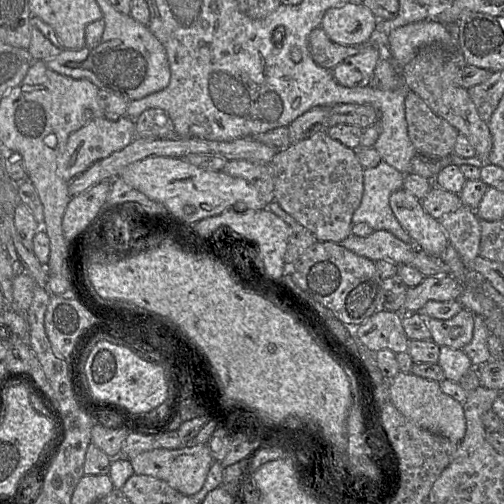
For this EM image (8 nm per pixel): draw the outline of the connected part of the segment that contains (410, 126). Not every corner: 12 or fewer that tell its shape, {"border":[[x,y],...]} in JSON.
{"border":[[417,94],[404,99],[407,132],[426,159],[453,153],[458,131]]}

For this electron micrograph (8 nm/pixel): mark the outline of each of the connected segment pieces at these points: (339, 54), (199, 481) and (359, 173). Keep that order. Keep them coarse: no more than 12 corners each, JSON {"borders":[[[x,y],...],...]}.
{"borders":[[[321,26],[309,35],[313,60],[332,70],[374,40],[357,46],[334,43]],[[207,444],[158,448],[130,459],[134,474],[186,496],[203,487],[214,459]],[[317,131],[279,149],[274,199],[317,241],[351,234],[364,168]]]}

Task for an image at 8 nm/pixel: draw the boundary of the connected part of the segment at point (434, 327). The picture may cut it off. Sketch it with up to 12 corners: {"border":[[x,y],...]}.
{"border":[[462,308],[447,320],[427,319],[440,347],[463,349],[473,337],[474,314]]}

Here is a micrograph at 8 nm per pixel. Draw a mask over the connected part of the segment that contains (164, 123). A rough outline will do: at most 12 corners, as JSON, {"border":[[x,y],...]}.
{"border":[[161,108],[146,109],[136,120],[136,136],[175,136],[173,122]]}

